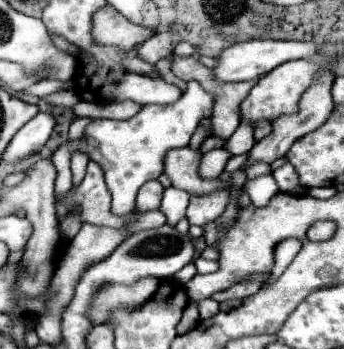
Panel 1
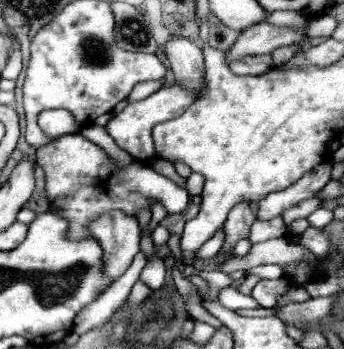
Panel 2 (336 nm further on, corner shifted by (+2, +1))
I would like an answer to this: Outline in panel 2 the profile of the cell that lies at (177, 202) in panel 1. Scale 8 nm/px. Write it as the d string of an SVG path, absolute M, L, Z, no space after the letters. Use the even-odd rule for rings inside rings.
M80 133L62 135L46 147L36 151L36 163L44 169L46 175L46 197L52 209L68 221L68 239L92 239L88 225L106 211L122 211L128 217L136 217L138 209L150 207L158 201L164 205L168 215L182 213L188 203L188 191L174 183L172 179L156 173L146 163L134 159L130 165L118 165L100 145L84 139Z

